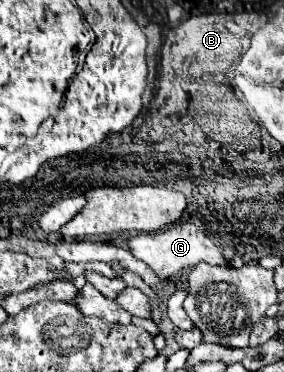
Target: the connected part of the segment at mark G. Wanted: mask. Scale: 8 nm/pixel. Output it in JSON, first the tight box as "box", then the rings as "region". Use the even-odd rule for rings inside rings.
{"box":[127,223,227,279],"region":[[[181,223],[177,227],[165,227],[165,229],[159,229],[155,233],[139,233],[135,237],[131,237],[127,241],[129,245],[129,251],[145,261],[161,279],[165,277],[175,277],[179,271],[183,269],[191,269],[193,265],[197,265],[199,261],[207,261],[211,265],[225,265],[227,259],[223,257],[221,249],[207,237],[201,233],[201,229],[197,229],[197,225],[193,223]]]}

